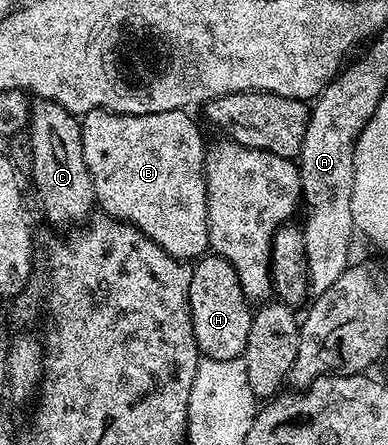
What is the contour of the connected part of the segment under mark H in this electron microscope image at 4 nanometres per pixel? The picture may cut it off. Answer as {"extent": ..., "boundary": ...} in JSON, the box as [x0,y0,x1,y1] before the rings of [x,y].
{"extent":[188,255,254,359],"boundary":[[[205,255],[191,266],[191,270],[188,302],[196,346],[210,359],[243,358],[254,309],[242,291],[242,283],[238,283],[234,267],[230,267],[224,257]]]}

